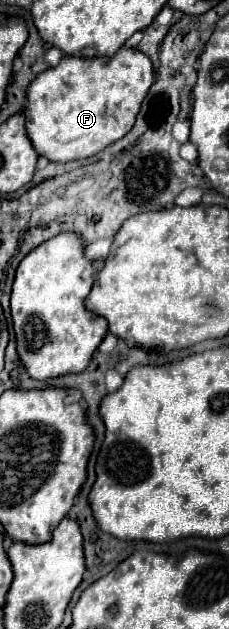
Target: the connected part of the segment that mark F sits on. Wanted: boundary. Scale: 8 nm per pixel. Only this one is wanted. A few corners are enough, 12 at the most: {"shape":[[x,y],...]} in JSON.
{"shape":[[137,48],[63,56],[27,88],[27,136],[49,162],[133,128],[153,84]]}

